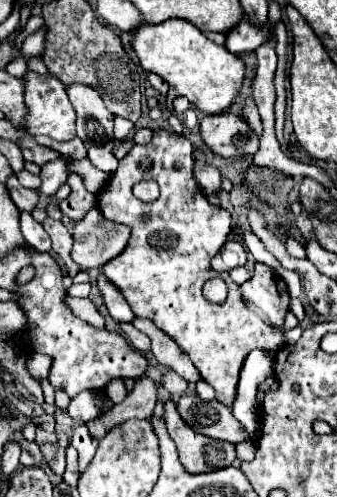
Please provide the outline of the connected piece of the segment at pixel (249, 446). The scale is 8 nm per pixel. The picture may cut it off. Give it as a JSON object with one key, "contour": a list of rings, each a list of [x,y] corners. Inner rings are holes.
{"contour":[[[253,439],[237,443],[237,459],[239,461],[251,461],[253,457],[255,457],[255,441]]]}

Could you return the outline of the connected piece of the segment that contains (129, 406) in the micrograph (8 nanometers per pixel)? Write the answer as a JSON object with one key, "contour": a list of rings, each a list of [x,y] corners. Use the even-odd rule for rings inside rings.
{"contour":[[[137,379],[133,391],[129,391],[123,403],[113,405],[101,417],[95,417],[87,423],[89,435],[93,439],[103,439],[111,429],[125,423],[127,419],[151,419],[155,403],[157,403],[157,383],[151,379]]]}

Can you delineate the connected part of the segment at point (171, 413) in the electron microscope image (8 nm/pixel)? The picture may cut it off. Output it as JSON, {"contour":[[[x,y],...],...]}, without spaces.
{"contour":[[[173,401],[165,403],[165,423],[171,439],[177,445],[179,461],[189,473],[209,473],[225,469],[233,463],[235,445],[197,435],[191,427],[183,423]]]}

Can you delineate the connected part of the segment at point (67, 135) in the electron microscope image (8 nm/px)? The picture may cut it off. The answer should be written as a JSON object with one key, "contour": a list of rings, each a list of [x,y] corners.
{"contour":[[[27,71],[23,75],[23,97],[27,115],[23,119],[23,127],[27,133],[35,135],[47,135],[55,141],[71,141],[75,137],[75,111],[67,99],[65,85],[51,75],[39,75],[33,71]]]}

